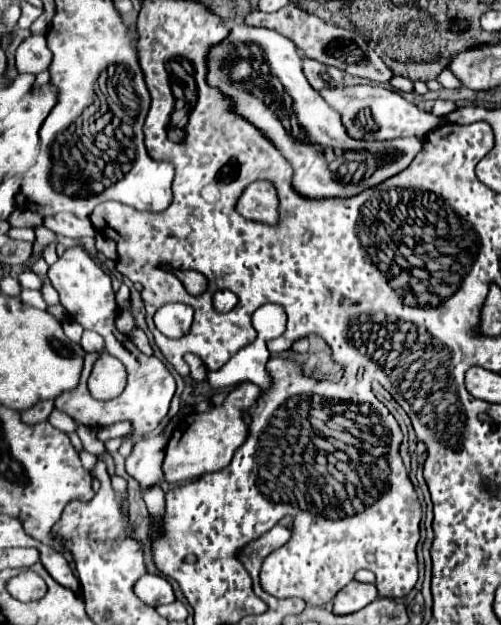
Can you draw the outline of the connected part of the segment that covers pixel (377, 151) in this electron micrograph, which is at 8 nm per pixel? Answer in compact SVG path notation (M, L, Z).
M234 24L230 34L210 48L206 66L210 88L220 90L230 100L230 112L254 124L292 164L292 188L302 198L352 198L400 174L422 150L418 138L366 142L346 136L338 112L308 84L294 42L274 30Z

